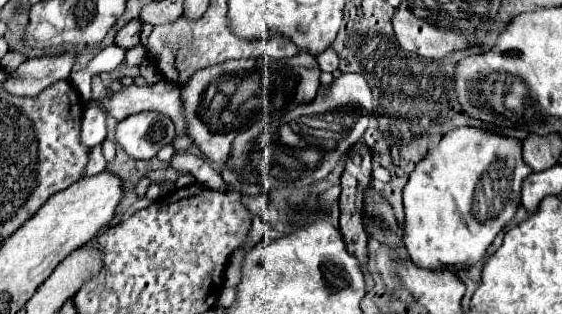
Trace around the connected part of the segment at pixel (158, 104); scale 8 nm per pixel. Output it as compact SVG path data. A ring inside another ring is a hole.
M166 79L150 87L138 87L138 85L124 87L122 91L112 93L110 97L104 97L100 105L106 111L110 111L112 117L118 121L140 111L158 111L174 121L176 135L186 135L188 123L184 115L184 105L180 101L178 85Z

